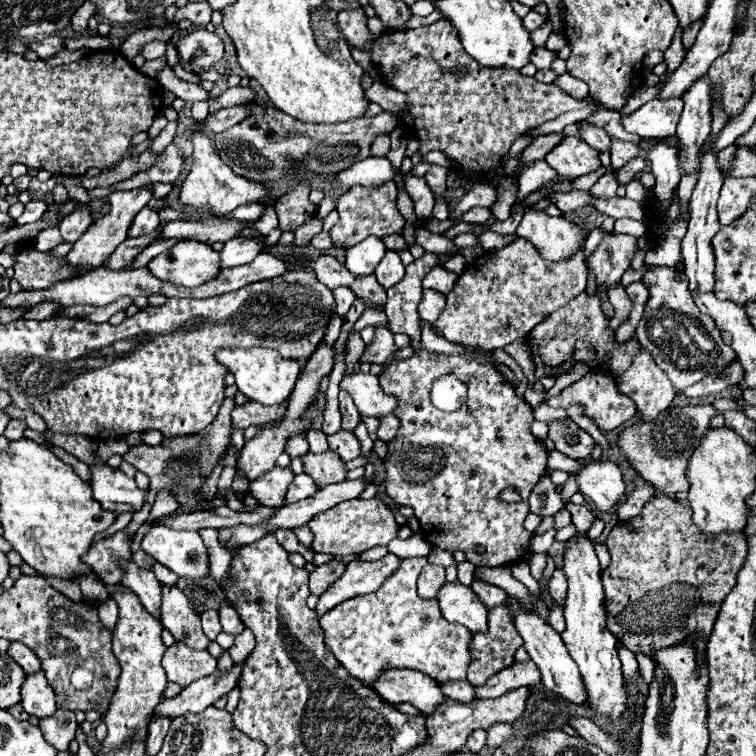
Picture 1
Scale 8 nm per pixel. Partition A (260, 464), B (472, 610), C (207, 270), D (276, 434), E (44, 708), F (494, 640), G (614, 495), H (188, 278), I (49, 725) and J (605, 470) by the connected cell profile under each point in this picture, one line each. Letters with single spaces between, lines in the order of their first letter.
A D
B
C H
E
F
G J
I

